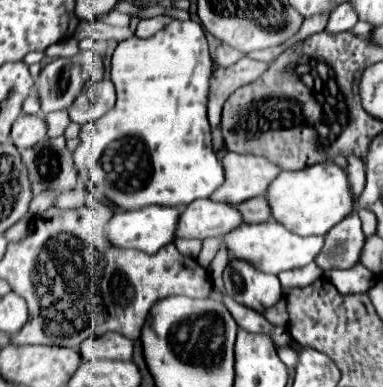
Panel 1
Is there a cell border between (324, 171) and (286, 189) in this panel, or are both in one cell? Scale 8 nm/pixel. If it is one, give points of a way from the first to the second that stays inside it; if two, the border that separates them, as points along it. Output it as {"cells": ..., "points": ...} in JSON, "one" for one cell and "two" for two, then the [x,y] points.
{"cells":"one","points":[[305,184]]}

